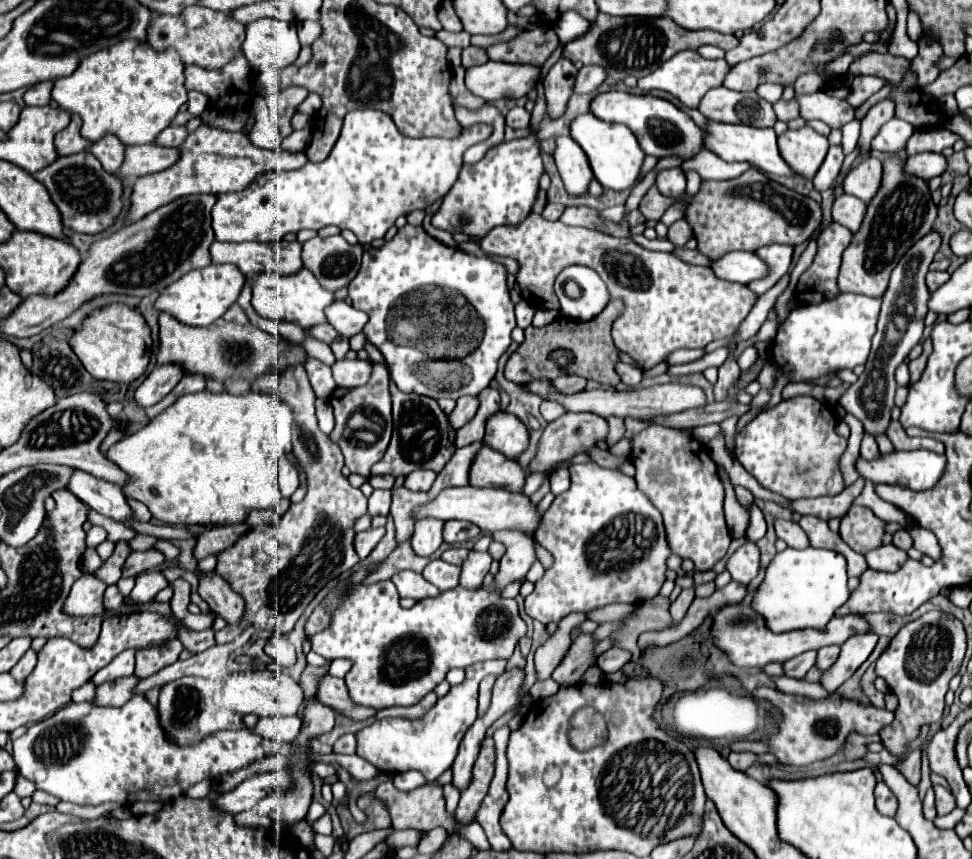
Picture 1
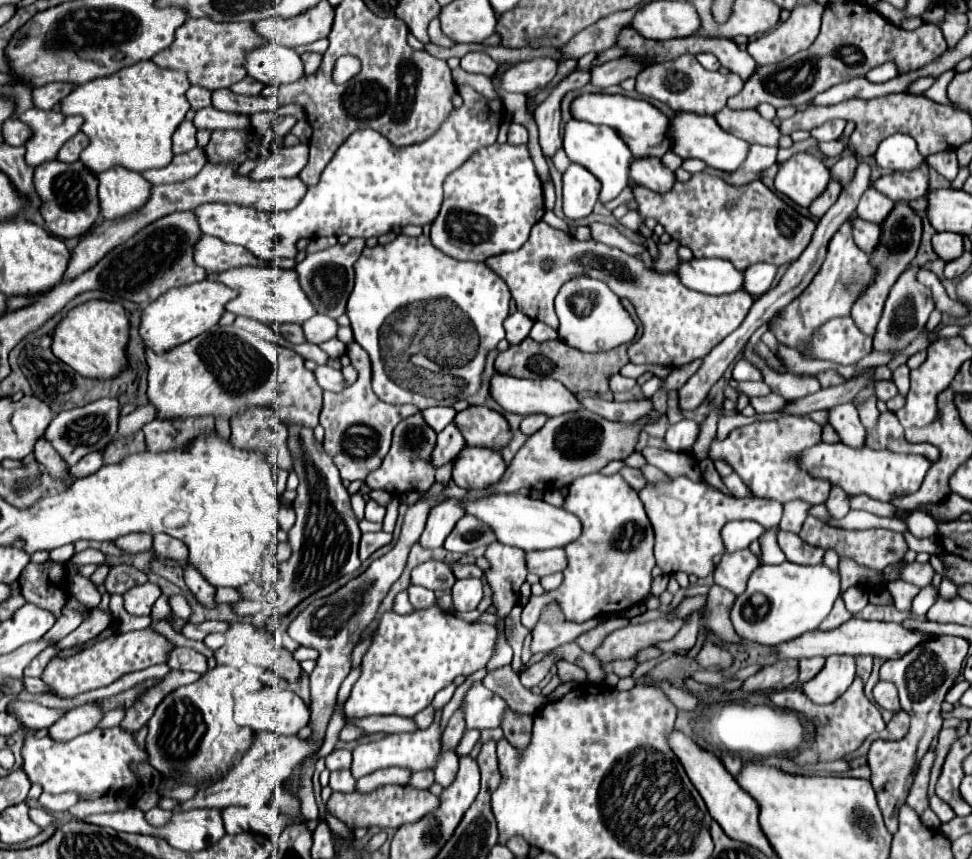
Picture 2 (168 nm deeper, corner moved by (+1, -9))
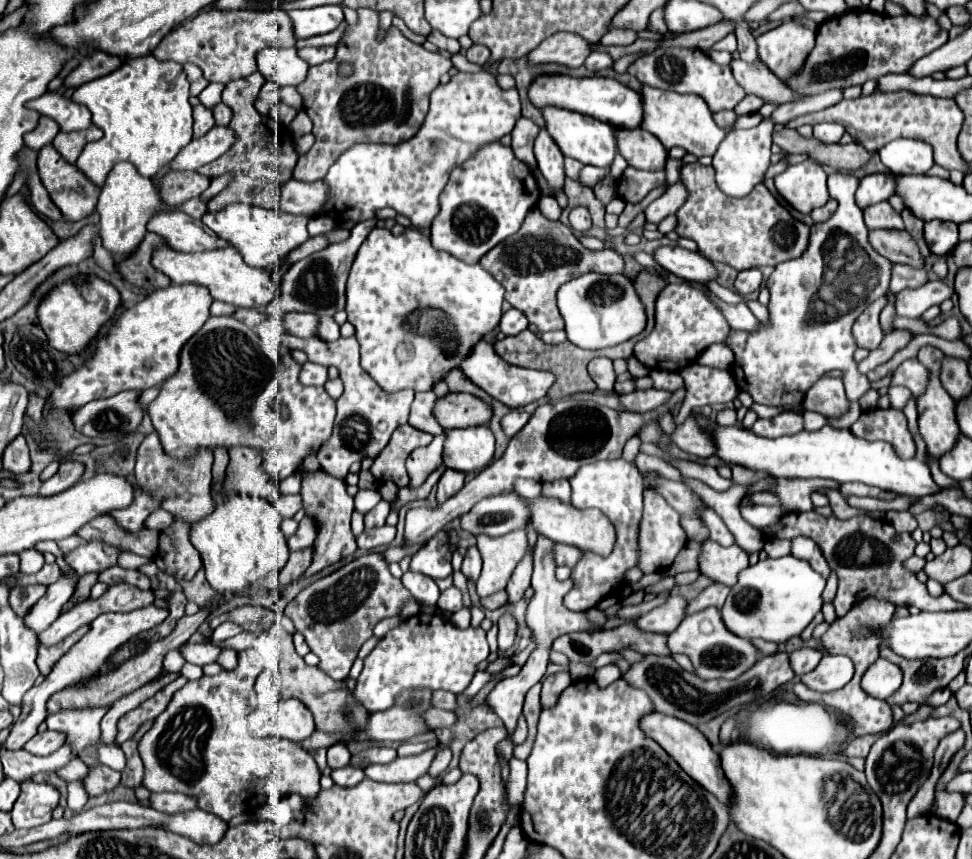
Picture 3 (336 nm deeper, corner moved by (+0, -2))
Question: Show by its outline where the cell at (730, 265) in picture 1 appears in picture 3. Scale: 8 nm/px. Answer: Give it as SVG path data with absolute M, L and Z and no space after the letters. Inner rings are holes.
M660 246L652 256L656 264L680 278L696 280L700 284L706 284L708 280L716 278L714 264L700 252L690 252L680 246Z

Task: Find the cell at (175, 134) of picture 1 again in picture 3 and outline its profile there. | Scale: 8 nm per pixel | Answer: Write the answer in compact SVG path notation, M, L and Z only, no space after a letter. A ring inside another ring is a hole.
M198 104L198 106L194 108L194 138L204 136L214 124L216 124L216 122L214 122L212 110L206 108L206 106L202 106L202 104Z

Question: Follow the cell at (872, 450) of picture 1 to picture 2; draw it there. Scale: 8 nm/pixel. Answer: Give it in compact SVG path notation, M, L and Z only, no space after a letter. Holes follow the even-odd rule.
M851 403L829 409L829 423L845 445L855 447L855 449L865 447L865 429L859 421L857 409Z

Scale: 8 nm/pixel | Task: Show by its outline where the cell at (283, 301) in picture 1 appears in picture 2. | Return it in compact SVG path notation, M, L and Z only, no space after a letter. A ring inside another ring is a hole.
M237 267L219 275L209 275L215 281L225 283L231 289L237 289L239 295L227 303L227 311L243 317L251 317L263 325L277 325L277 323L305 323L317 311L313 303L307 299L299 277L295 271L279 269L279 267Z

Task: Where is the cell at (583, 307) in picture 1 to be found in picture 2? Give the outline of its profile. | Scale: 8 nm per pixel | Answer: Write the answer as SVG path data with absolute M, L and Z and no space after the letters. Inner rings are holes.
M581 275L567 281L555 297L555 311L559 317L559 337L581 351L609 351L621 343L631 343L637 333L637 327L623 309L619 297L605 283L591 277Z

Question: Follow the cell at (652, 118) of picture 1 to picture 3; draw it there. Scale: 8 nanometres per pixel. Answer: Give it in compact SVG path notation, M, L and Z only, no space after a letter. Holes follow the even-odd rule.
M538 76L532 80L528 88L528 98L536 108L544 106L558 106L574 112L582 112L596 120L604 120L612 124L612 128L638 128L642 122L642 100L640 96L630 90L628 86L620 84L616 78L574 78L574 76Z

